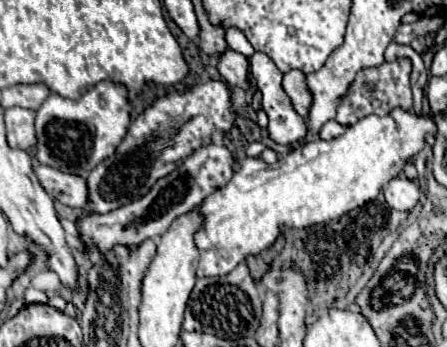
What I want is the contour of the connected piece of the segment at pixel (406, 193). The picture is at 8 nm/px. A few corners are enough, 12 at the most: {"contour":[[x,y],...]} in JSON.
{"contour":[[393,178],[385,200],[395,210],[413,210],[419,188],[409,178]]}

